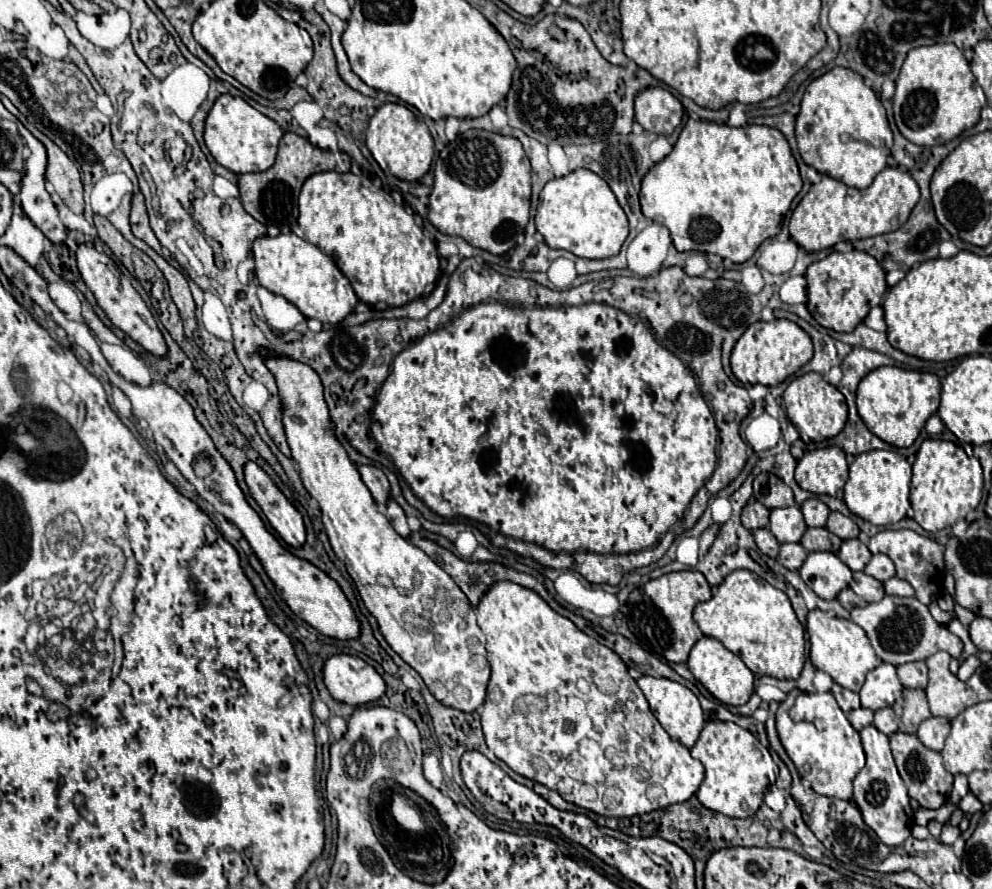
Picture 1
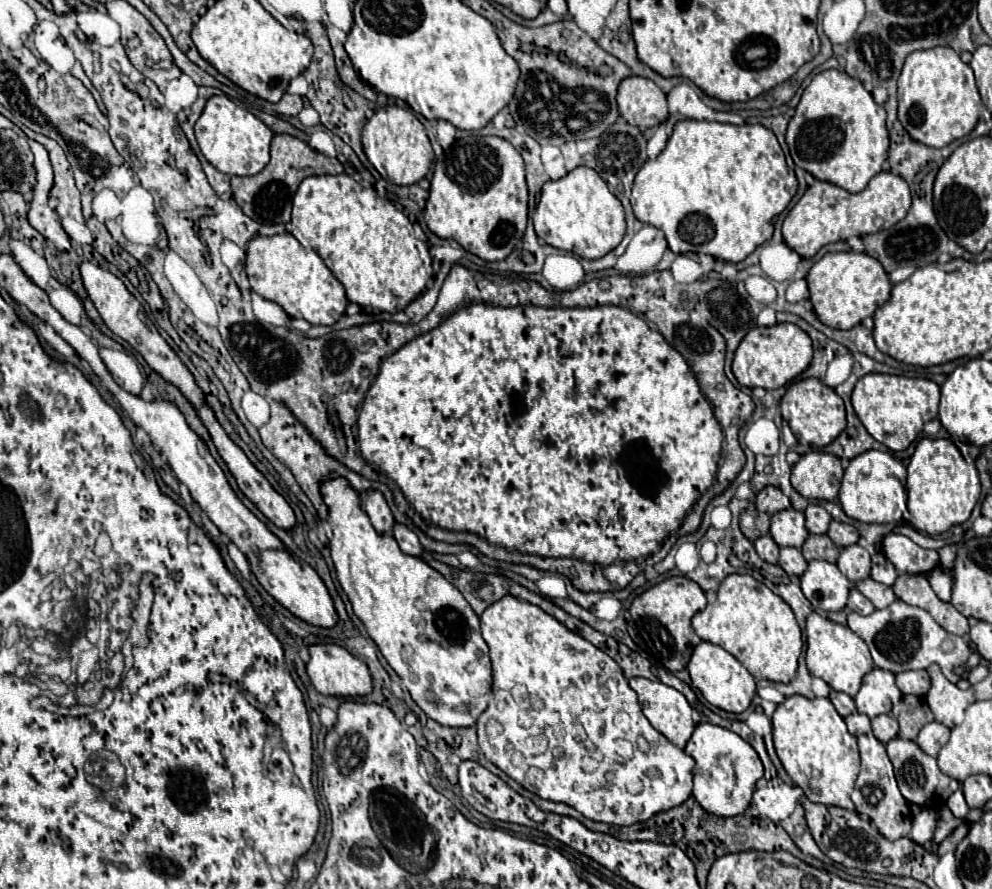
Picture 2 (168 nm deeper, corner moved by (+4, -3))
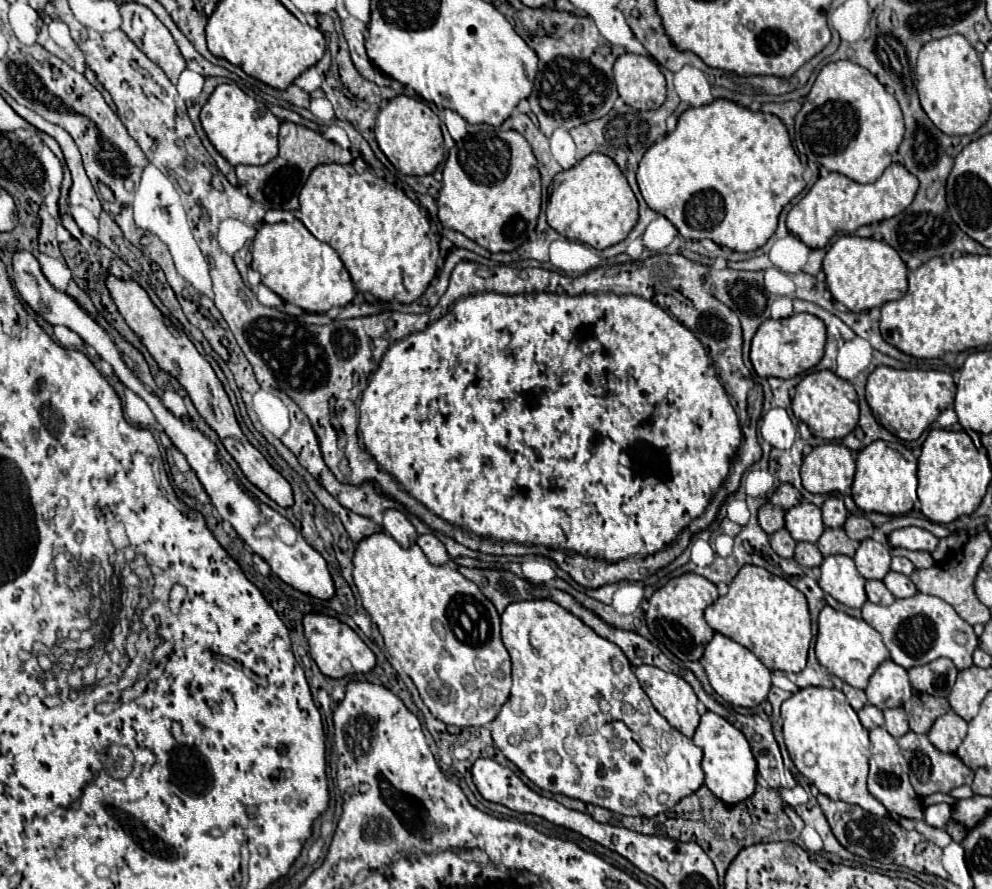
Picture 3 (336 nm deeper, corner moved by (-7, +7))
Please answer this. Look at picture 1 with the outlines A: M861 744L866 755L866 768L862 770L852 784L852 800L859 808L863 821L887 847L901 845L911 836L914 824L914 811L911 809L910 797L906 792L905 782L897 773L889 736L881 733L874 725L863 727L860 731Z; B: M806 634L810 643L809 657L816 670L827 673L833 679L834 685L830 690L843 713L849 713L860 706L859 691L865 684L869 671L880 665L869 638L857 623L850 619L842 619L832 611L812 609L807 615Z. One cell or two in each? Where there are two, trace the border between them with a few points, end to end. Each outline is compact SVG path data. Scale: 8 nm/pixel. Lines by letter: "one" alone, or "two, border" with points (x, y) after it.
A: one
B: two, border (834, 683), (836, 682), (857, 693)

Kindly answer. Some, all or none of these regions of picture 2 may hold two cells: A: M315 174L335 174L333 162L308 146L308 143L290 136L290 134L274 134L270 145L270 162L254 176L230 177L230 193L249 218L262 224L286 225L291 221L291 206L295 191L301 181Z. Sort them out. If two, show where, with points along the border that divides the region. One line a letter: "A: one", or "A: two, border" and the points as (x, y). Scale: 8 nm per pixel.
A: one

